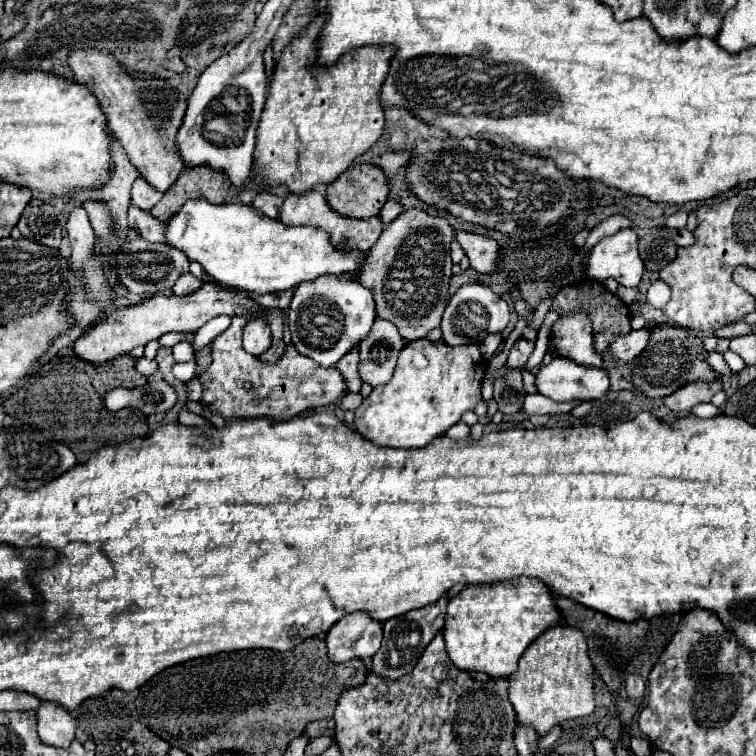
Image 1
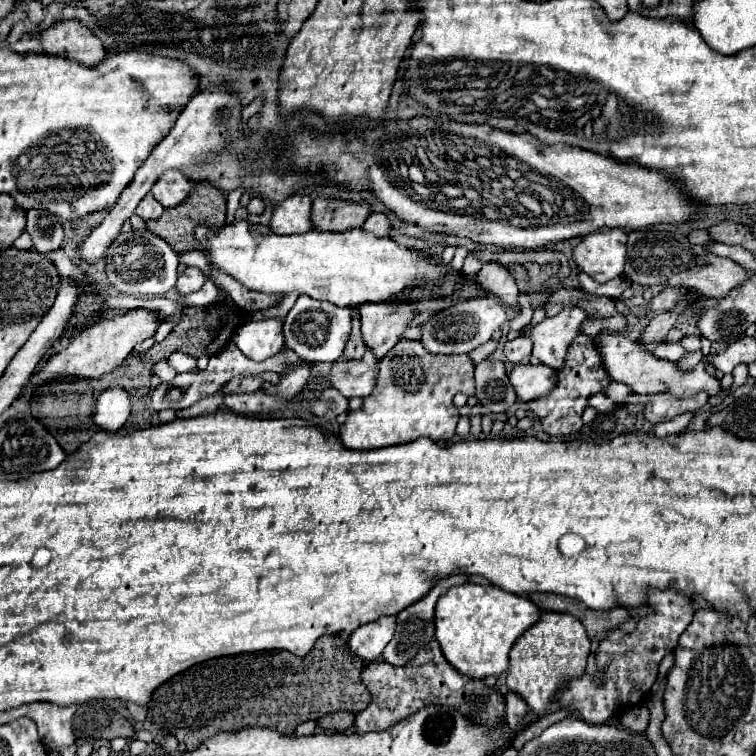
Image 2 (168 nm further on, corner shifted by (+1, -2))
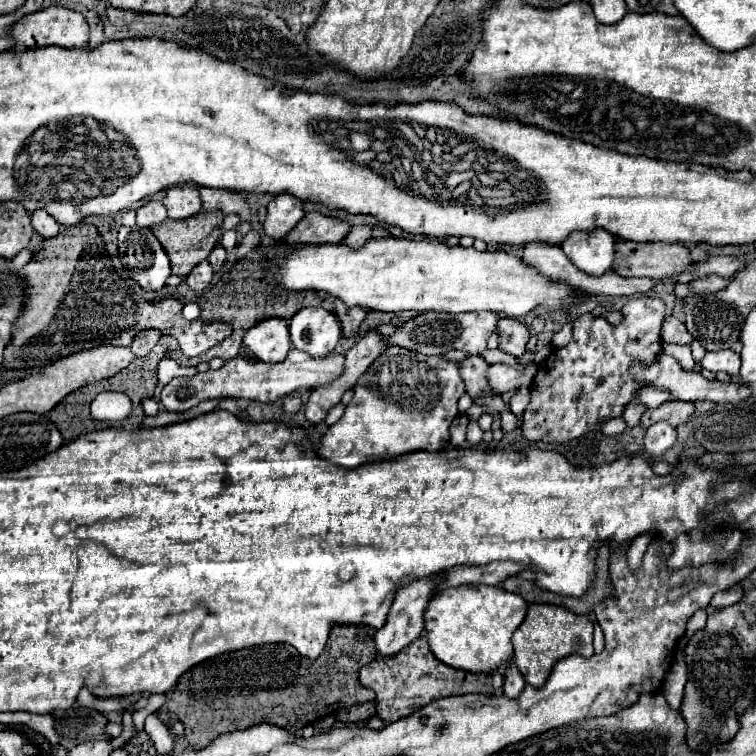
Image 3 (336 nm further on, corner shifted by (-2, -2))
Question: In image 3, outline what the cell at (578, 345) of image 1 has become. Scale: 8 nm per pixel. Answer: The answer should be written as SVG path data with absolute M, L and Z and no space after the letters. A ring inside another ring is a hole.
M660 354L656 364L650 364L650 366L642 366L642 364L634 364L632 366L632 376L636 376L638 380L642 380L644 384L648 386L660 386L660 388L666 388L670 390L672 398L676 400L690 400L690 402L696 402L696 400L712 400L712 402L726 402L726 404L736 404L740 400L746 400L752 396L750 388L748 386L742 386L738 382L730 382L730 384L724 384L724 382L708 382L702 374L698 372L686 372L676 358L668 356L668 354Z

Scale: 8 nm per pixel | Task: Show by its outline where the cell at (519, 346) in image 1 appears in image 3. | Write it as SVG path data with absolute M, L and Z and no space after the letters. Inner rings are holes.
M500 318L496 324L496 334L498 334L498 348L502 352L522 358L526 342L530 340L530 328L524 322Z

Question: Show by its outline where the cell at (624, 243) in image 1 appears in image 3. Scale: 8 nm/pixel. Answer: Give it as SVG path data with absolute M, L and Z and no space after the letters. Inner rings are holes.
M596 228L590 232L572 232L560 246L578 270L590 276L602 276L612 266L616 238Z

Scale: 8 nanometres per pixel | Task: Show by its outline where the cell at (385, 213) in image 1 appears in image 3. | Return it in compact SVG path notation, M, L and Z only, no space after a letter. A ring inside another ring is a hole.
M352 226L350 232L344 236L344 240L340 244L348 246L348 248L362 248L372 236L372 228L368 226Z

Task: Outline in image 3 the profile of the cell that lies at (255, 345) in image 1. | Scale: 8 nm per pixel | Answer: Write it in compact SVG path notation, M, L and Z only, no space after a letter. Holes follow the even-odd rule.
M268 318L250 328L244 336L244 344L262 362L282 362L290 350L288 324L282 318Z

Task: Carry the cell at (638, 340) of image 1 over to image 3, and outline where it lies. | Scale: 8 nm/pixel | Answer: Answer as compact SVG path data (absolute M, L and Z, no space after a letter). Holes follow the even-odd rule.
M710 274L710 276L704 276L704 278L690 282L690 286L692 286L692 292L716 292L720 288L726 288L730 284L730 280L732 280L732 276L724 278L718 274Z

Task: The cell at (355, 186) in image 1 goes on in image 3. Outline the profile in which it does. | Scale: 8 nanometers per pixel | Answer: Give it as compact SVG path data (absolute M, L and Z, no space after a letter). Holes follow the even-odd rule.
M308 212L286 236L284 244L288 246L306 246L306 244L336 244L348 234L350 226L338 218L322 216L320 212Z

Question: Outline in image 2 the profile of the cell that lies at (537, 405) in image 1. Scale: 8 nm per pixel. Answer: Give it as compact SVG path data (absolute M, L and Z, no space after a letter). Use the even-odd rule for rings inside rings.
M595 394L589 398L589 406L593 406L597 412L611 412L615 408L615 402L609 400L605 394Z

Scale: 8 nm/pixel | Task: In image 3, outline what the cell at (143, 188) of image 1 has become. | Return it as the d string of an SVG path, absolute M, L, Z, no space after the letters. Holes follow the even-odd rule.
M150 200L136 210L136 224L142 228L150 228L166 220L166 208L158 200Z

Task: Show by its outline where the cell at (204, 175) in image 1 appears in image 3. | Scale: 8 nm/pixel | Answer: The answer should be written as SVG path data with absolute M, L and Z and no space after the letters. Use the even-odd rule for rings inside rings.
M200 212L200 216L192 216L192 220L172 220L172 222L162 222L152 226L154 236L164 246L170 258L172 274L186 278L196 264L200 264L204 258L210 256L212 248L220 242L222 220L224 220L222 212Z

